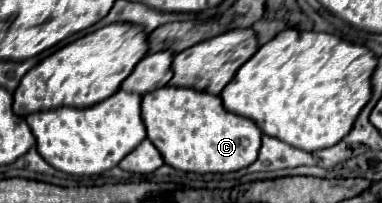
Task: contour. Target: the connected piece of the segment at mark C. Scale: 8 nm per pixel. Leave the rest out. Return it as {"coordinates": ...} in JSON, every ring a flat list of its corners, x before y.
{"coordinates":[[164,86,154,92,148,92,142,96,142,120,148,132,148,140,160,150,164,162,176,170,182,172,234,172,240,168,250,166,256,160,256,154,260,150,260,138,262,132,256,124,252,124,248,118,232,114,224,110,222,100,212,94,204,94,192,88,174,88,174,86]]}

